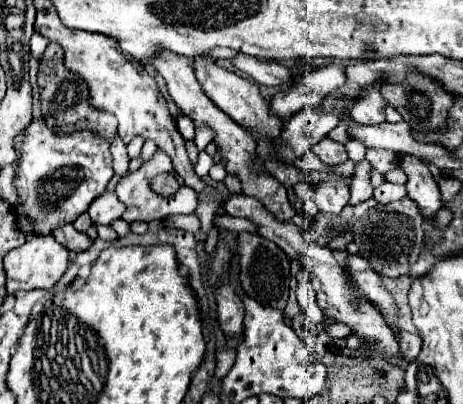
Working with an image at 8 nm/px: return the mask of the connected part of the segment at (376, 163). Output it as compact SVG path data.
M368 149L366 160L382 175L397 165L397 154L388 149Z

